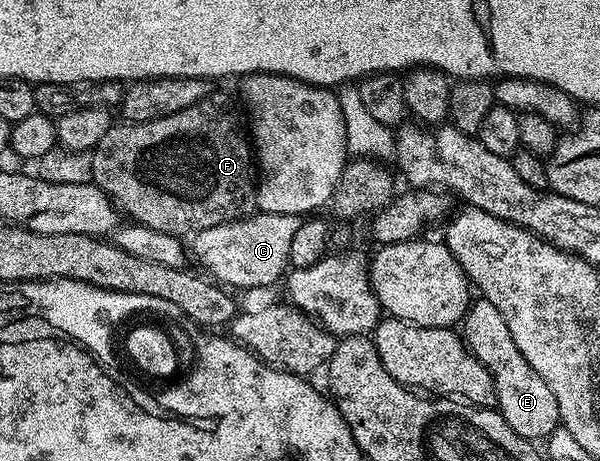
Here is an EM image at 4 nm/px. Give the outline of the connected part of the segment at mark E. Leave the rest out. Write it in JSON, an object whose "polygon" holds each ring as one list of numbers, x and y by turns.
{"polygon":[[477,298,465,311,465,318,459,325,460,335,475,358,487,366,491,378,495,382,495,394,498,412,515,430,515,434,524,440,544,441,561,424,559,402,555,402,555,394,551,394,551,386,535,374,531,362,519,354,519,346,515,346,515,338,511,338,511,330,507,330,507,322,503,322,503,314,491,306,484,298]]}

